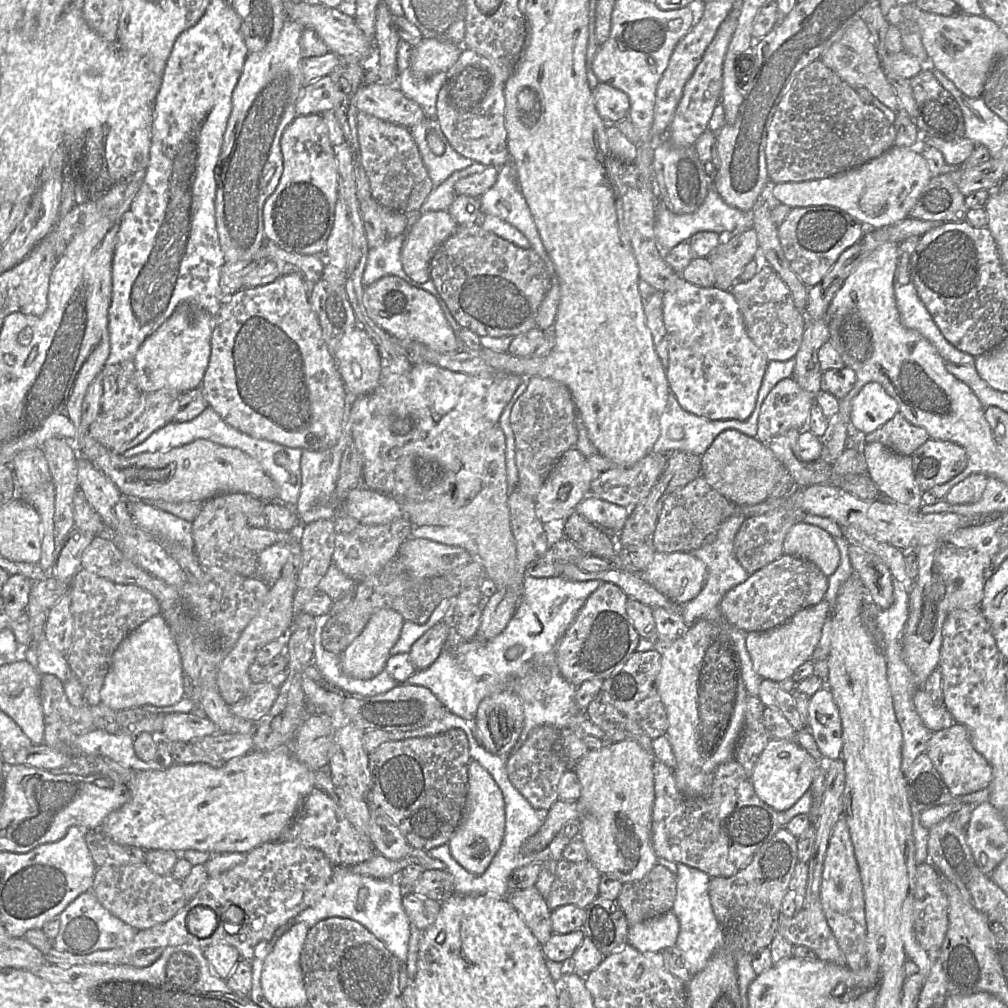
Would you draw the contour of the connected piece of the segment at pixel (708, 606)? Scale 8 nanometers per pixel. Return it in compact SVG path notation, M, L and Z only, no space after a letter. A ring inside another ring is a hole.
M741 513L733 514L720 525L715 539L711 543L690 552L704 563L707 578L703 588L695 598L685 604L679 604L680 614L688 627L702 619L708 621L726 620L719 608L722 598L729 590L749 578L750 574L739 564L734 554L735 535L745 519L746 517Z

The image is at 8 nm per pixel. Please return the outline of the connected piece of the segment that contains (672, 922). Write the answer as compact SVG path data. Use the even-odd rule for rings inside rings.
M671 910L631 926L628 944L644 954L660 953L667 948L675 947L679 930L679 920Z

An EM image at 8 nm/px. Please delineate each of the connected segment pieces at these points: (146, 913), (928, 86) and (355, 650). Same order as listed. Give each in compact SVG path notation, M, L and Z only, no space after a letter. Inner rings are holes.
M146 863L99 867L94 875L92 891L105 909L137 931L170 920L187 903L182 882L172 875L154 873Z
M923 68L920 73L909 80L917 106L917 117L914 122L920 131L920 138L933 136L945 141L964 138L965 123L962 111L953 96L939 83L933 70Z
M380 609L369 619L361 634L340 654L340 669L348 677L367 680L377 676L385 667L390 652L404 625L403 616L392 609Z

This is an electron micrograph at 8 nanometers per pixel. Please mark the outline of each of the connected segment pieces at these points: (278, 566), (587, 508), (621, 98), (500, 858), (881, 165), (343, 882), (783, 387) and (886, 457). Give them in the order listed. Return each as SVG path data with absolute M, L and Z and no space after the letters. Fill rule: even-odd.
M283 542L263 549L258 553L256 577L271 586L280 578L288 557L289 545Z
M589 494L575 507L574 511L607 531L617 541L618 534L630 513L629 509Z
M603 82L592 89L596 109L605 124L616 124L628 118L630 102L628 96Z
M447 710L441 718L431 721L426 726L407 732L388 732L388 737L390 740L402 740L410 737L434 736L453 728L464 731L469 742L469 755L471 760L479 762L491 774L503 794L506 818L505 833L498 852L494 856L487 870L481 875L475 875L469 872L459 862L457 862L451 855L450 848L447 844L433 848L428 852L411 847L407 857L414 857L414 862L423 866L425 870L447 870L453 876L455 894L487 894L490 896L506 897L509 893L508 881L515 870L534 862L543 863L548 860L560 861L563 859L563 851L565 847L572 841L572 839L565 836L561 831L543 850L535 853L524 852L523 844L530 836L534 835L541 828L544 822L545 812L535 809L511 783L506 768L507 757L498 757L479 744L473 733L474 724L475 723L470 723Z
M893 146L879 157L835 176L772 184L769 196L774 203L791 208L833 206L867 228L881 228L909 217L909 211L931 178L927 162L918 149Z
M335 866L333 876L325 887L322 897L290 921L292 926L304 922L309 928L331 917L348 918L359 922L400 962L399 987L402 992L409 983L406 960L411 935L410 922L402 905L402 897L403 891L396 878L378 879L358 873L353 867Z
M792 378L778 381L763 400L757 419L756 437L768 443L773 437L783 434L791 429L802 430L806 427L809 410L814 403L814 396L803 390Z
M865 442L861 451L867 474L879 492L899 505L920 510L923 492L916 483L911 456L896 453L879 442Z

